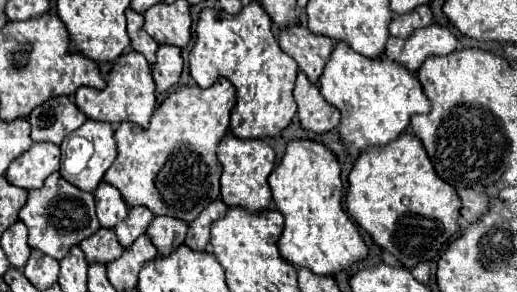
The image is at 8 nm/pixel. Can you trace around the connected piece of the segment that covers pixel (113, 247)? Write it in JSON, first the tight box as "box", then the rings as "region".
{"box":[80,228,122,264],"region":[[[100,228],[96,234],[82,240],[80,248],[84,250],[88,262],[102,262],[102,264],[108,264],[108,260],[114,260],[122,252],[114,228]]]}

